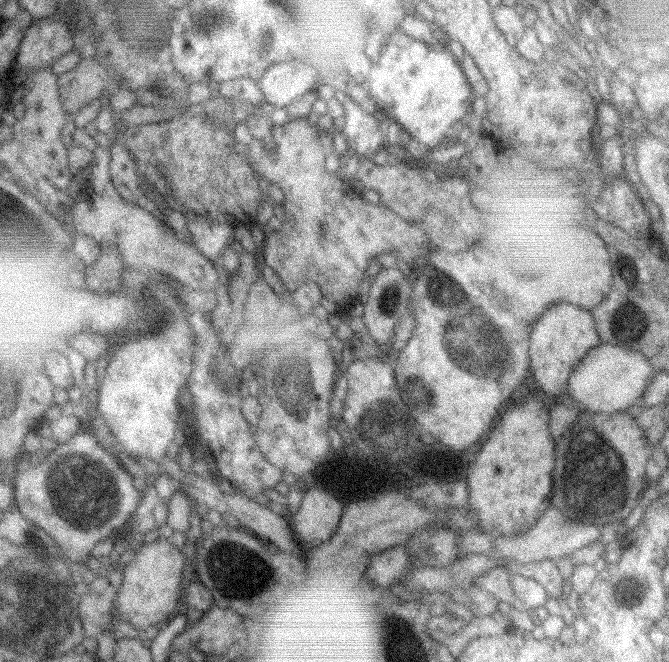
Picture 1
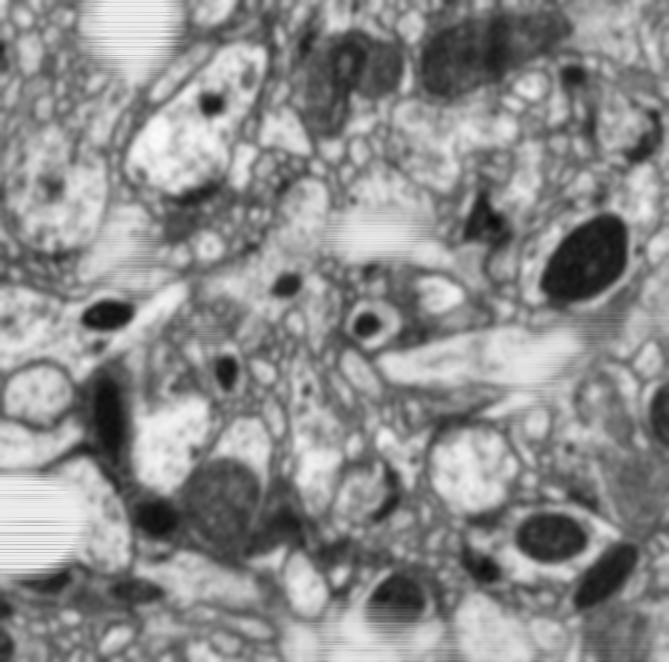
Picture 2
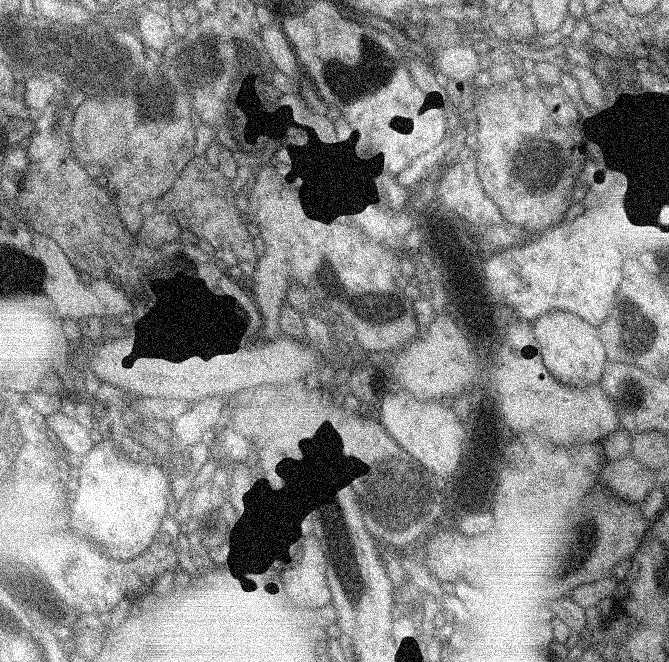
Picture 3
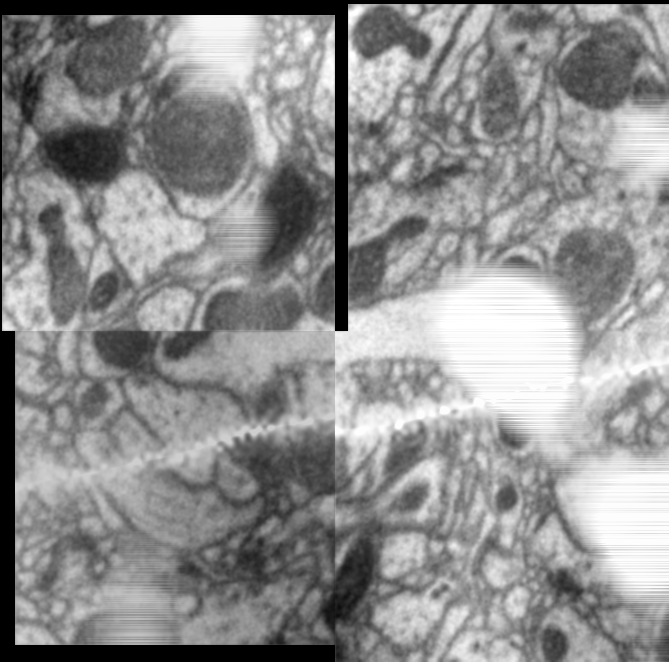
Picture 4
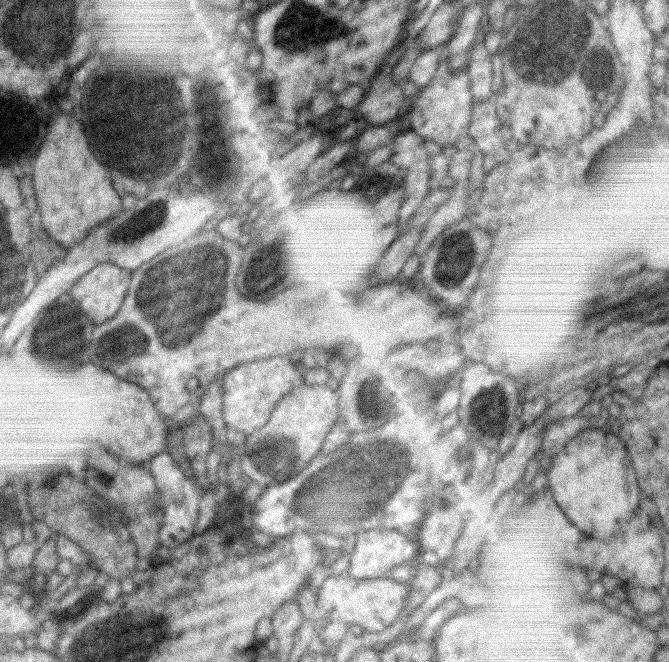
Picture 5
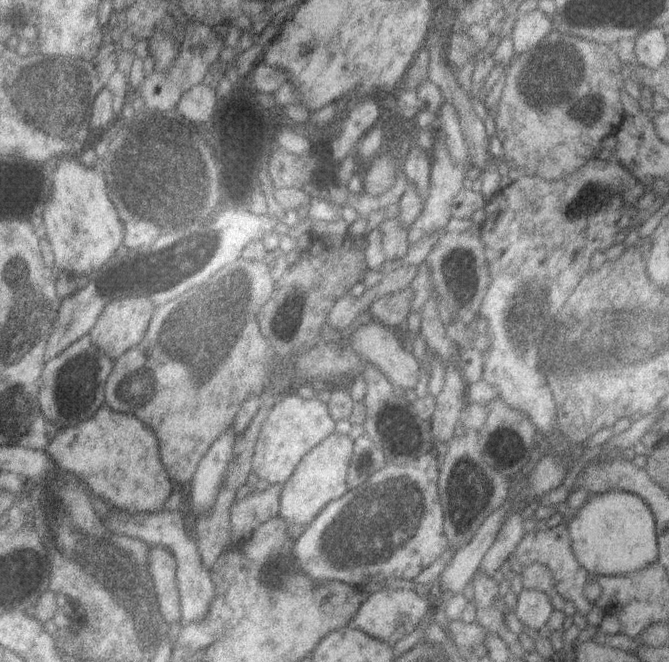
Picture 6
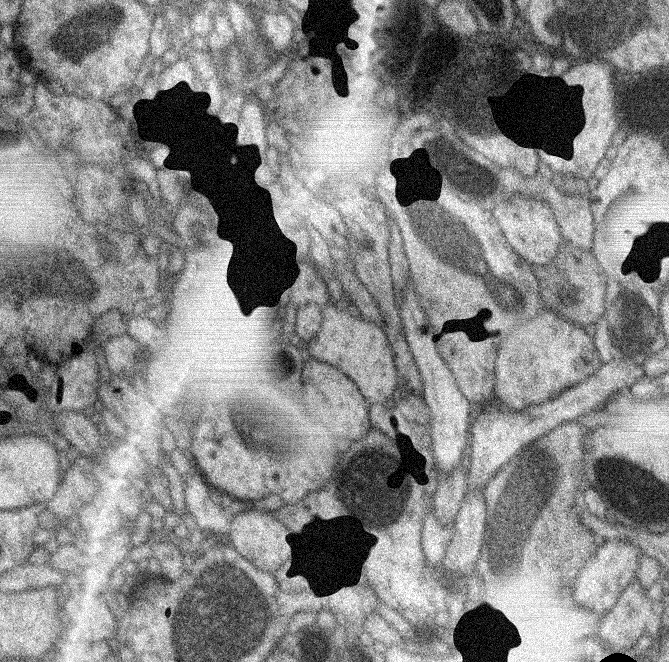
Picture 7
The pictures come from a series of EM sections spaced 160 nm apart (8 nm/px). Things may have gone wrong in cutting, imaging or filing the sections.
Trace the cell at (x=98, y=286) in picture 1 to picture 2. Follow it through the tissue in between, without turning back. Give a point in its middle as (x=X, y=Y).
(x=464, y=262)

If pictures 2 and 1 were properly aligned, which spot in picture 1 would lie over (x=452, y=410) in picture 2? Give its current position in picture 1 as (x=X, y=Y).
(x=137, y=366)

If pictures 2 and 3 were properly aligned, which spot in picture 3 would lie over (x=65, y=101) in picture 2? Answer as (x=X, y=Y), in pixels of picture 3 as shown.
(x=516, y=72)

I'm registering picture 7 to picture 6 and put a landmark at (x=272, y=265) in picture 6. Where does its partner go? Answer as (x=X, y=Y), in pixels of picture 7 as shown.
(x=382, y=180)

